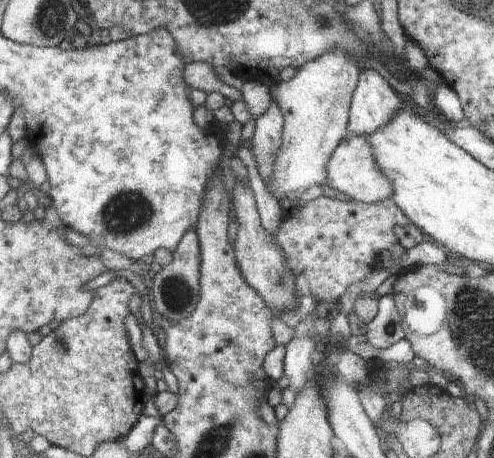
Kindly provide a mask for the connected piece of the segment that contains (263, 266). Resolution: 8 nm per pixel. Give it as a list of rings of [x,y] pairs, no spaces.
[[[237,179],[232,193],[233,208],[239,222],[239,231],[234,241],[238,266],[241,266],[241,272],[245,274],[246,281],[261,294],[265,304],[277,316],[281,311],[292,307],[293,302],[295,302],[293,287],[296,279],[292,277],[292,273],[286,265],[283,251],[275,242],[273,235],[268,233],[261,225],[257,205],[255,205],[255,197],[249,184],[244,184]]]

